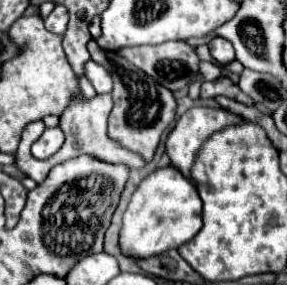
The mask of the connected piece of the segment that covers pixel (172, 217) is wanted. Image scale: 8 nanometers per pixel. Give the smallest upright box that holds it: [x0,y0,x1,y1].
[120,165,202,257]

